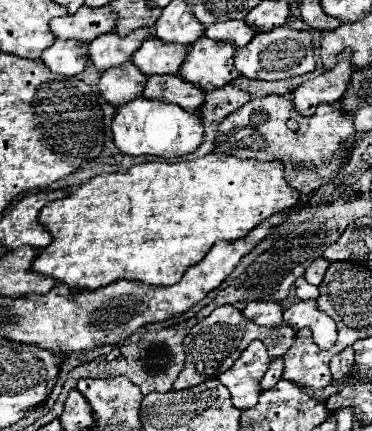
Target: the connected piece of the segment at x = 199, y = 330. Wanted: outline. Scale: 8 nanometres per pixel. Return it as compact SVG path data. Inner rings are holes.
M222 305L222 307L216 307L212 311L210 317L206 317L204 321L200 321L192 331L190 335L184 339L186 343L186 367L184 371L180 373L180 377L176 379L174 383L174 389L180 391L180 389L190 389L194 385L200 385L202 381L208 381L208 379L216 379L220 373L224 373L226 369L232 367L232 363L240 357L240 353L254 341L254 339L260 339L266 347L268 347L268 355L270 359L274 357L280 357L284 355L292 343L294 343L294 329L288 327L288 325L280 325L276 329L270 329L270 327L260 327L252 321L248 321L242 311L238 311L234 305Z

